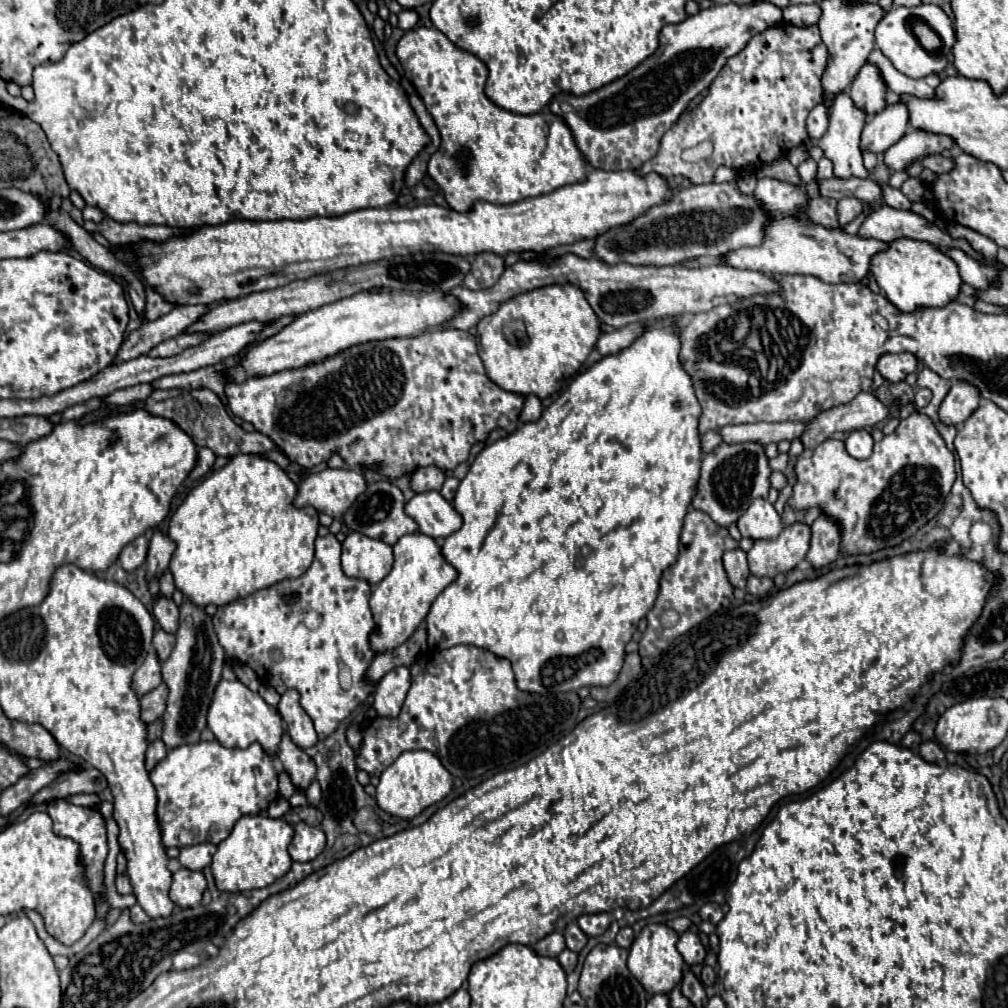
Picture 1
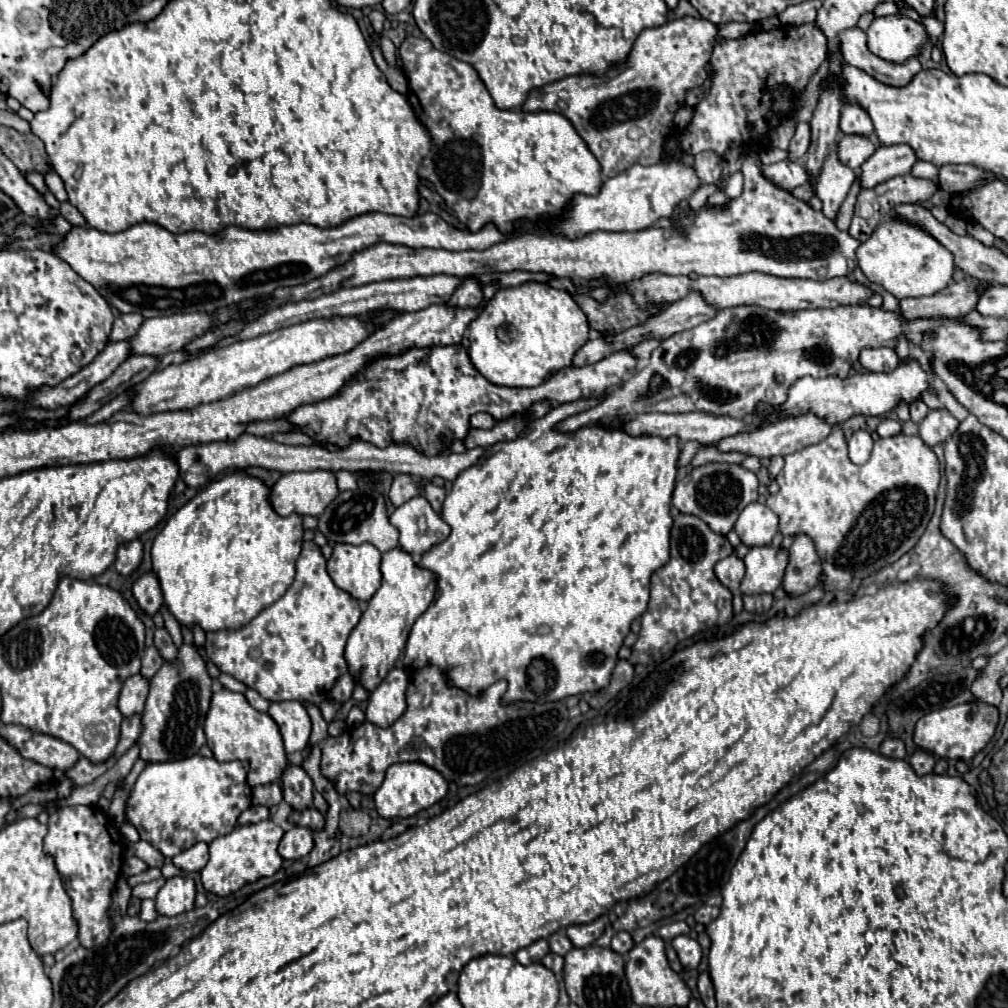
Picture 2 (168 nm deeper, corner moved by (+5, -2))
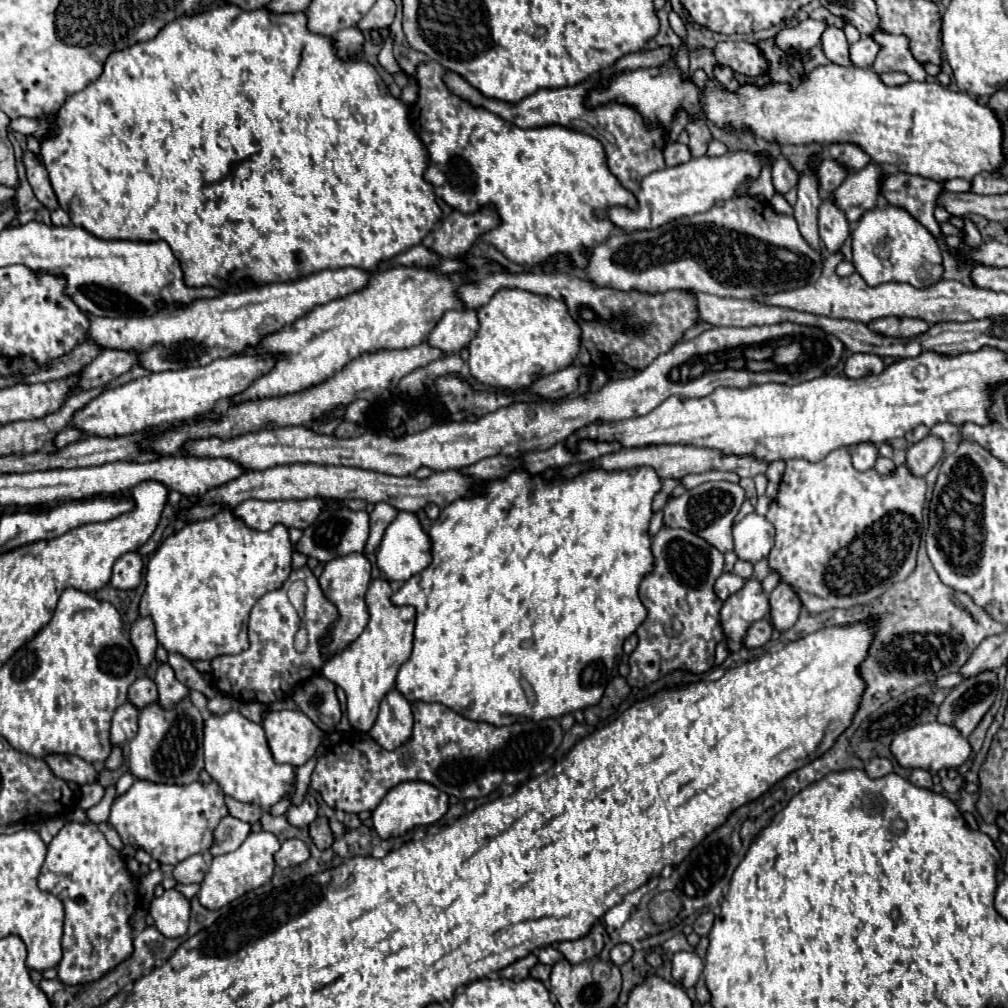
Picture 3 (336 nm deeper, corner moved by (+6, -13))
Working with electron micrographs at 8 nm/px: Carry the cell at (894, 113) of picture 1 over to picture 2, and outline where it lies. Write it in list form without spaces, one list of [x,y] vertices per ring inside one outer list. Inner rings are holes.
[[[844,135],[838,141],[838,153],[840,161],[852,167],[854,171],[862,167],[862,161],[870,157],[876,151],[876,143],[872,143],[870,137],[858,137],[858,135]]]

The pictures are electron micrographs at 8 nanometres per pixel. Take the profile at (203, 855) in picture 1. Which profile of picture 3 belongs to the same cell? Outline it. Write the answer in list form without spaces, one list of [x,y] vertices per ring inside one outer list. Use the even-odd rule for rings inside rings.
[[[193,854],[175,866],[173,876],[181,884],[193,884],[193,882],[199,884],[205,878],[205,872],[207,872],[205,858],[201,854]]]

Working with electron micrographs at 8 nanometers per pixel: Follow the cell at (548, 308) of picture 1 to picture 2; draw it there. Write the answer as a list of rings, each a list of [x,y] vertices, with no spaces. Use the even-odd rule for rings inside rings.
[[[528,281],[518,287],[502,287],[484,305],[484,311],[468,327],[470,359],[474,367],[494,385],[502,387],[538,387],[550,375],[572,365],[574,353],[588,341],[588,319],[568,291],[558,291],[548,283]]]

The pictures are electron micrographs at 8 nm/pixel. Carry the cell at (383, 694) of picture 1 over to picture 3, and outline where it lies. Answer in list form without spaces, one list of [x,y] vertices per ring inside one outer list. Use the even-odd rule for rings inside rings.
[[[391,690],[383,702],[375,726],[371,728],[371,738],[385,750],[399,748],[409,740],[413,732],[413,714],[411,704],[397,690]]]

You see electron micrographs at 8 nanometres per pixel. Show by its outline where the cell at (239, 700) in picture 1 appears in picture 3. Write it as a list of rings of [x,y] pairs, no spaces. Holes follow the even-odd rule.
[[[239,712],[223,716],[209,716],[205,722],[205,770],[221,786],[221,790],[245,804],[269,810],[293,790],[295,768],[291,764],[277,764],[265,742],[261,724],[247,720]]]

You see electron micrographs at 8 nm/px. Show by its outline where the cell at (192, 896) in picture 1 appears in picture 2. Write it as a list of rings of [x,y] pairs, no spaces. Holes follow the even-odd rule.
[[[178,875],[172,879],[166,879],[164,887],[156,895],[156,909],[160,915],[180,915],[190,909],[194,909],[194,897],[196,897],[196,885],[192,877]]]

